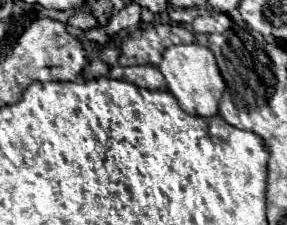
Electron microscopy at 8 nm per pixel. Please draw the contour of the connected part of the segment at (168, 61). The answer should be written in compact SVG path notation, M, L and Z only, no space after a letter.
M198 43L172 45L162 53L162 61L160 61L158 69L168 83L168 91L178 99L180 107L186 113L200 115L200 117L210 117L210 115L218 113L218 101L220 101L226 85L218 71L216 59L208 47L202 47Z

